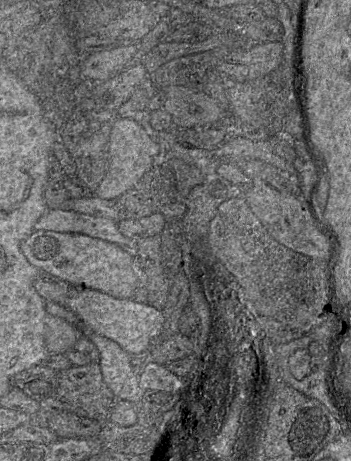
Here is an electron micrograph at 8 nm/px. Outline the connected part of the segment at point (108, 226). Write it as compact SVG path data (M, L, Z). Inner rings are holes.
M48 209L35 223L34 230L51 230L56 232L85 234L93 238L115 243L134 258L138 255L138 242L125 237L118 228L118 222L106 217L83 214L71 209Z

